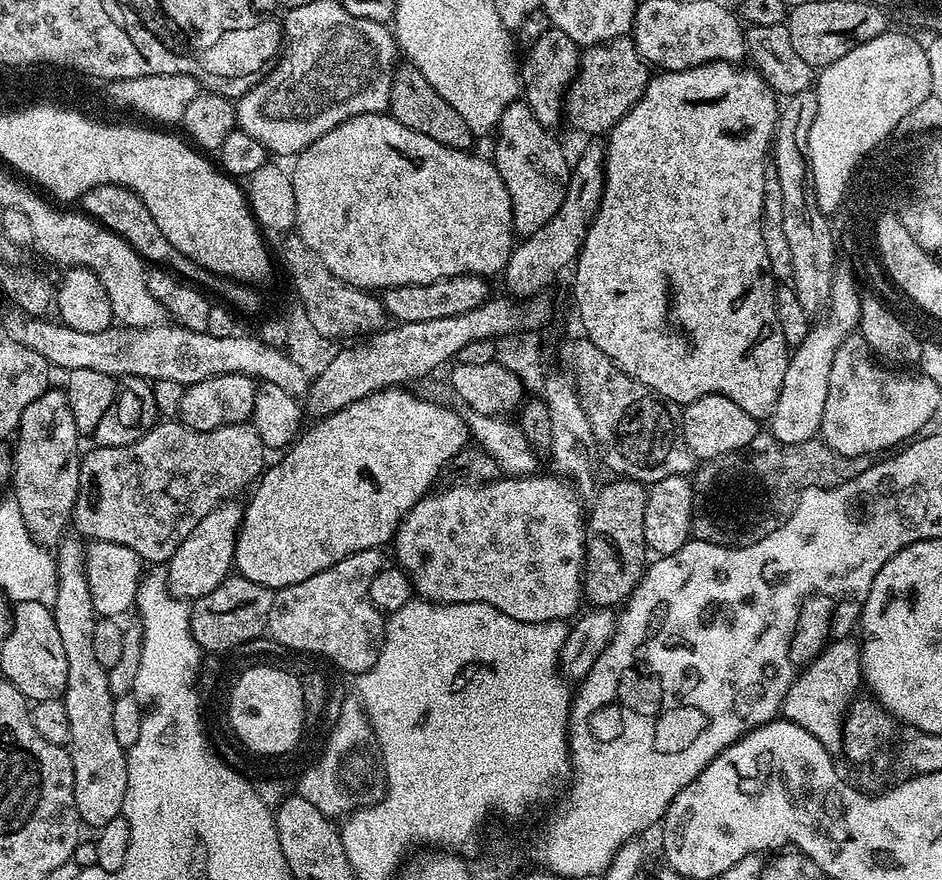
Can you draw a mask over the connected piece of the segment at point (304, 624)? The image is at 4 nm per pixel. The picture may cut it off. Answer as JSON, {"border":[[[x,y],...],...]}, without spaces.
{"border":[[[379,548],[358,550],[358,554],[342,558],[334,566],[314,574],[314,578],[306,578],[306,582],[298,582],[294,586],[279,589],[271,597],[268,606],[267,635],[273,636],[284,648],[293,648],[296,652],[313,652],[316,656],[325,656],[332,664],[337,664],[344,672],[369,672],[384,645],[386,620],[381,609],[372,604],[370,598],[370,582],[385,567],[385,553]]]}

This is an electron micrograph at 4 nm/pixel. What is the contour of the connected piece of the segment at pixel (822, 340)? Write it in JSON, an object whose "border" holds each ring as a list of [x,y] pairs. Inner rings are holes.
{"border":[[[842,266],[837,267],[833,271],[826,316],[821,317],[822,320],[809,329],[803,342],[795,345],[789,355],[778,403],[770,417],[770,432],[777,441],[799,444],[813,439],[819,433],[834,354],[837,353],[838,346],[859,327],[861,309],[862,298],[857,294],[853,273],[850,274]]]}

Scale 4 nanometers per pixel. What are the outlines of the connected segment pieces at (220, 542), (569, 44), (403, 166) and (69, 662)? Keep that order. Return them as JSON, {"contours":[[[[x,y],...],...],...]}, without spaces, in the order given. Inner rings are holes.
{"contours":[[[[236,502],[221,503],[220,507],[210,510],[210,514],[206,514],[206,518],[202,518],[202,522],[194,526],[194,530],[190,530],[190,534],[178,546],[178,550],[174,550],[174,554],[166,561],[168,588],[173,596],[185,602],[195,602],[228,579],[236,562],[236,539],[240,534],[240,524],[244,521],[244,511],[245,509],[236,505]]],[[[551,26],[523,53],[524,60],[522,56],[518,68],[522,100],[532,111],[534,118],[538,118],[538,122],[546,129],[555,129],[555,124],[562,120],[562,101],[579,70],[581,53],[578,45],[565,32]],[[539,88],[540,96],[536,96]]],[[[375,112],[343,120],[337,128],[322,134],[322,138],[315,140],[310,147],[295,157],[296,169],[291,169],[290,172],[296,206],[295,231],[303,247],[305,244],[317,256],[315,259],[319,263],[325,264],[339,280],[353,284],[355,288],[383,290],[410,284],[432,284],[436,280],[445,280],[451,276],[492,278],[495,272],[503,273],[514,256],[512,199],[506,190],[506,182],[502,182],[498,174],[495,163],[491,159],[483,160],[480,156],[471,156],[472,154],[471,151],[463,148],[442,146],[442,142],[434,142],[434,138],[426,138],[426,134],[418,134],[418,130],[410,130],[410,126],[402,126],[402,122],[395,120],[391,114]]],[[[68,534],[54,552],[56,598],[50,605],[62,646],[66,649],[66,691],[62,701],[69,716],[69,740],[66,745],[74,766],[74,802],[81,821],[93,830],[106,826],[124,810],[126,786],[130,782],[130,765],[126,749],[114,738],[114,699],[108,681],[108,669],[94,655],[94,626],[98,613],[90,598],[86,578],[83,539]]]]}

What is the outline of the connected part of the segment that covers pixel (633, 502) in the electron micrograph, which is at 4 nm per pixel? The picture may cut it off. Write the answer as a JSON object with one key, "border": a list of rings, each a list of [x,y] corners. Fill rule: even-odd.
{"border":[[[615,478],[600,493],[595,493],[596,501],[592,504],[592,513],[586,516],[586,528],[589,533],[600,536],[597,540],[589,539],[586,544],[586,571],[584,574],[584,596],[589,605],[596,608],[609,608],[628,599],[636,589],[636,583],[644,576],[646,545],[644,542],[644,511],[648,501],[645,485],[639,480]]]}

